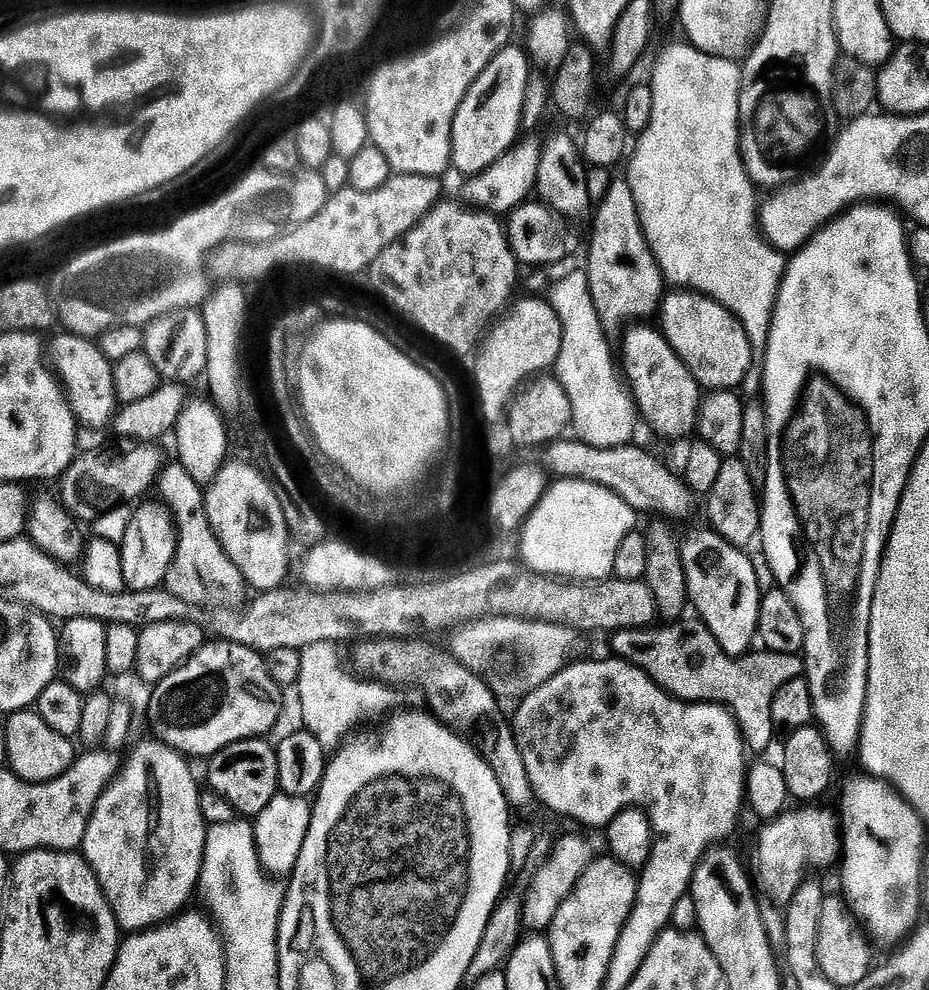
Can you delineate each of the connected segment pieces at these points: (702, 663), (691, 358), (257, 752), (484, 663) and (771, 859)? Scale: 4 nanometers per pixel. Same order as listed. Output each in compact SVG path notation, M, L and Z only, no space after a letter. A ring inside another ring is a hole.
M693 618L689 624L676 624L680 622L668 622L665 628L659 626L651 626L646 628L624 628L617 631L611 637L612 648L617 657L628 661L636 668L641 668L648 677L655 682L663 692L670 696L676 697L689 704L719 704L729 710L737 710L736 708L748 708L752 704L752 733L751 739L765 740L771 745L774 740L774 698L778 694L778 690L782 690L782 686L788 680L797 679L798 673L801 671L802 664L795 655L785 654L782 652L769 652L760 650L756 657L752 654L745 654L739 658L727 656L722 650L722 646L718 646L715 634L704 625L699 619Z
M672 290L663 297L658 309L659 331L662 333L668 345L678 354L678 358L692 371L698 383L708 390L736 390L739 384L748 376L748 371L752 368L754 353L752 343L748 341L748 336L732 315L730 310L726 310L718 302L714 302L709 296L702 296L698 292L687 290Z
M264 738L234 742L207 761L207 787L228 802L237 817L257 817L278 795L276 767L271 764L274 752L268 742Z
M514 616L473 620L465 623L456 633L457 636L453 635L450 641L454 644L460 664L487 681L496 694L527 694L552 676L557 676L573 659L572 647L578 638L569 627L541 624Z
M800 806L797 812L788 810L777 815L771 821L773 824L760 836L761 842L765 844L764 857L760 860L764 867L764 892L780 910L787 909L795 892L809 875L808 868L835 865L841 855L842 836L838 831L837 817L816 807L820 806Z

